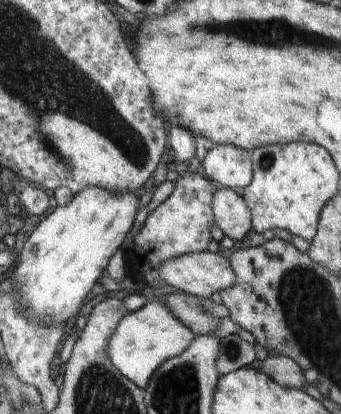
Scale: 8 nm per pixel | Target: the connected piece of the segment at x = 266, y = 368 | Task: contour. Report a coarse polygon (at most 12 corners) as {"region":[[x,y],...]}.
{"region":[[282,355],[263,360],[260,371],[282,386],[307,385],[297,362]]}

